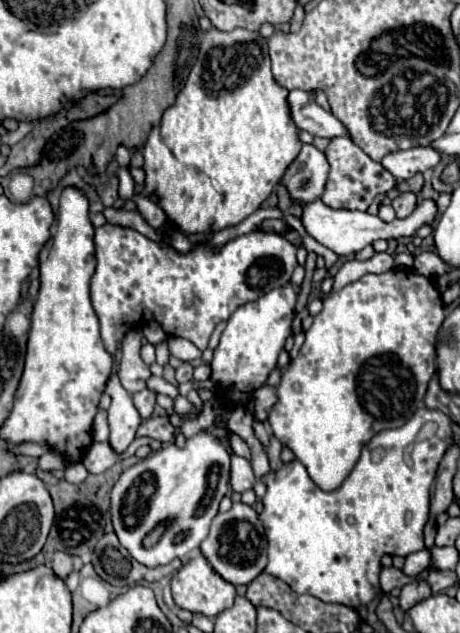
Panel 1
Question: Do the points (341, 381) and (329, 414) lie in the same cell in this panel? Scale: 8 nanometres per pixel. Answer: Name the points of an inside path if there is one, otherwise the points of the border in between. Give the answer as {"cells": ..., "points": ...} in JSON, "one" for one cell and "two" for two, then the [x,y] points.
{"cells":"one","points":[[332,398]]}

